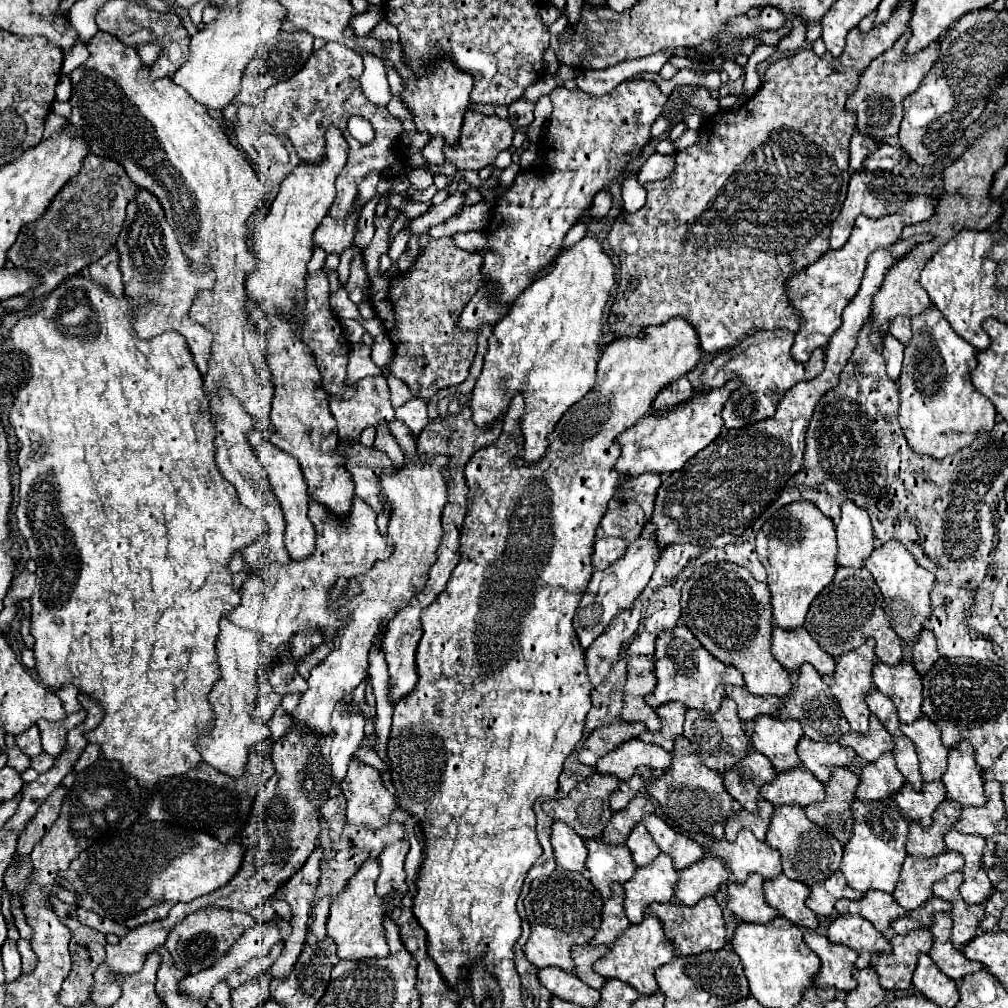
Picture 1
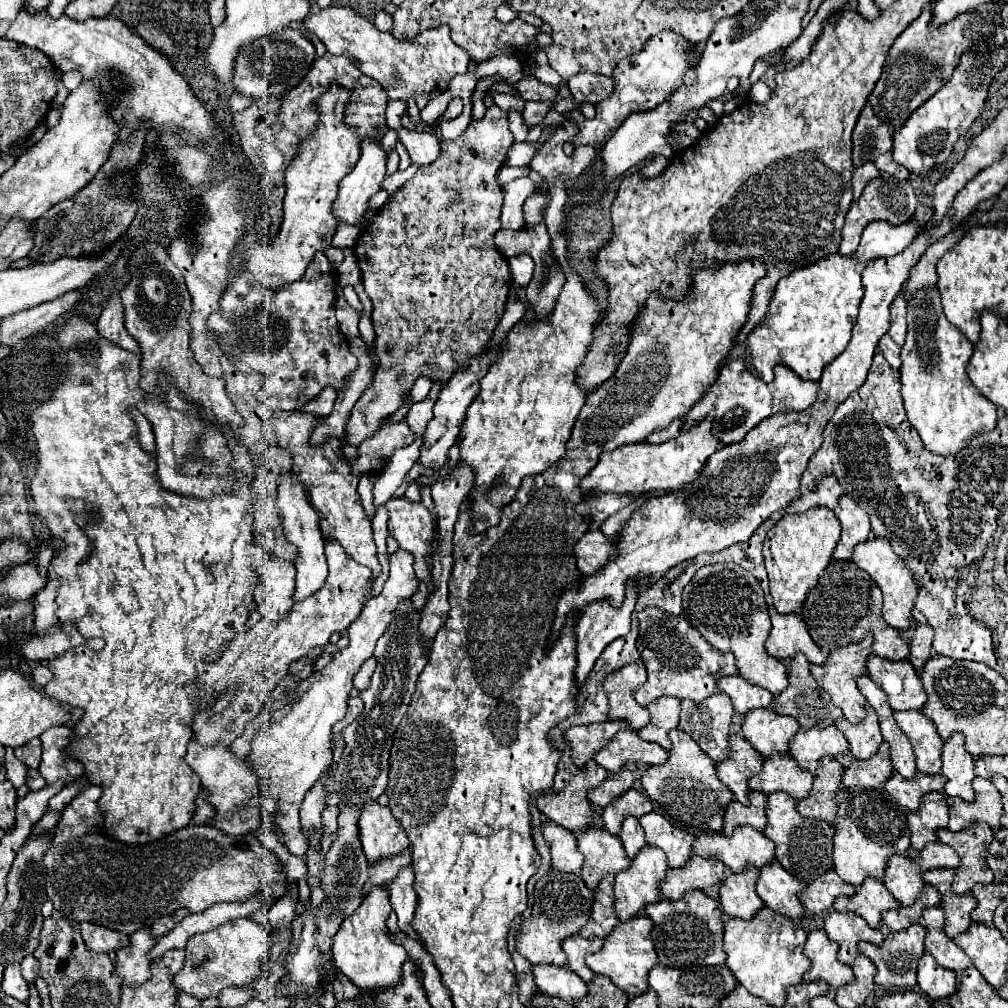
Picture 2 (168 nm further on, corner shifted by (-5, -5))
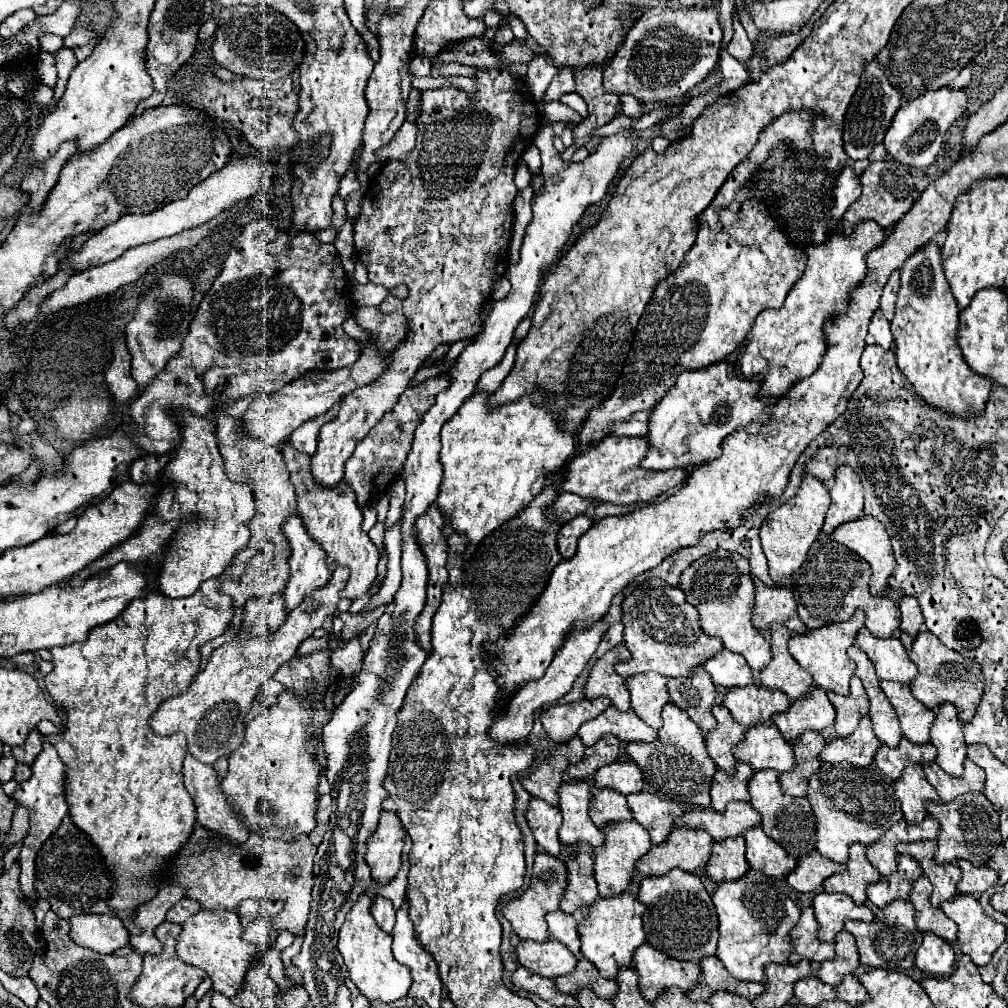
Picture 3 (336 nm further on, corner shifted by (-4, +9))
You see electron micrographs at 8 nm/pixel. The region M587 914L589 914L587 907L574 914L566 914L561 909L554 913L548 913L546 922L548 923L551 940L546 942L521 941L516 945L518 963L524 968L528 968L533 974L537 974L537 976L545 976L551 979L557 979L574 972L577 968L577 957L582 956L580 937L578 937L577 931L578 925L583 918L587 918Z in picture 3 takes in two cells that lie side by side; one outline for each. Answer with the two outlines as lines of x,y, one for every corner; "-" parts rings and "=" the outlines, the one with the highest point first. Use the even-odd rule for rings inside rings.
584,907
584,909
578,910
574,914
566,914
558,909
556,912
546,915
551,939
562,942
575,957
582,956
577,930
582,919
587,918
587,914
589,914
589,909
=
553,939
546,942
521,941
516,945
516,956
518,963
524,968
528,968
533,974
551,979
569,975
577,968
577,957
569,952
562,942

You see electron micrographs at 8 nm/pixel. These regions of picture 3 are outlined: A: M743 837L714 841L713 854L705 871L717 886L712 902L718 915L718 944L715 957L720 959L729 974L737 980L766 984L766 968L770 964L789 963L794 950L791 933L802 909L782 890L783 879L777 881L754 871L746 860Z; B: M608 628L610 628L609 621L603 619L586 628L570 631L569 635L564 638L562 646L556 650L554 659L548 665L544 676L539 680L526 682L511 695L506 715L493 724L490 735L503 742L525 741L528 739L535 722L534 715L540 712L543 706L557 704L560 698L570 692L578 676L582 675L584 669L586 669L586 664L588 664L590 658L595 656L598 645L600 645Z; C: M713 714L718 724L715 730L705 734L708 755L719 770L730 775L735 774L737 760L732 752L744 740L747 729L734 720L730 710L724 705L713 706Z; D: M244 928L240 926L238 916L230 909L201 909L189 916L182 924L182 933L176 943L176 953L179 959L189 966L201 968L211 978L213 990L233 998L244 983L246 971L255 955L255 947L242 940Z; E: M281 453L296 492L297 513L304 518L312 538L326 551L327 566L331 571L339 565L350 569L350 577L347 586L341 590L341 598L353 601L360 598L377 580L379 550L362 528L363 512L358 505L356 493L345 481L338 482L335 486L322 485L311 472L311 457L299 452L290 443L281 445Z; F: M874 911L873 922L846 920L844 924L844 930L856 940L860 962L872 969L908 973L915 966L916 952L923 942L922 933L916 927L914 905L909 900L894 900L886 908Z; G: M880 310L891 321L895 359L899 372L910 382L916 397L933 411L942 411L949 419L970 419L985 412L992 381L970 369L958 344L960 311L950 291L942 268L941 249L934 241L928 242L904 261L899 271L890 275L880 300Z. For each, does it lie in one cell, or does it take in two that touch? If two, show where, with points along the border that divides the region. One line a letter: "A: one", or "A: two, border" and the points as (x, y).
A: two, border (750, 868), (740, 878), (720, 882), (717, 885)
B: one
C: one
D: one
E: one
F: one
G: two, border (900, 270), (895, 311), (891, 321)

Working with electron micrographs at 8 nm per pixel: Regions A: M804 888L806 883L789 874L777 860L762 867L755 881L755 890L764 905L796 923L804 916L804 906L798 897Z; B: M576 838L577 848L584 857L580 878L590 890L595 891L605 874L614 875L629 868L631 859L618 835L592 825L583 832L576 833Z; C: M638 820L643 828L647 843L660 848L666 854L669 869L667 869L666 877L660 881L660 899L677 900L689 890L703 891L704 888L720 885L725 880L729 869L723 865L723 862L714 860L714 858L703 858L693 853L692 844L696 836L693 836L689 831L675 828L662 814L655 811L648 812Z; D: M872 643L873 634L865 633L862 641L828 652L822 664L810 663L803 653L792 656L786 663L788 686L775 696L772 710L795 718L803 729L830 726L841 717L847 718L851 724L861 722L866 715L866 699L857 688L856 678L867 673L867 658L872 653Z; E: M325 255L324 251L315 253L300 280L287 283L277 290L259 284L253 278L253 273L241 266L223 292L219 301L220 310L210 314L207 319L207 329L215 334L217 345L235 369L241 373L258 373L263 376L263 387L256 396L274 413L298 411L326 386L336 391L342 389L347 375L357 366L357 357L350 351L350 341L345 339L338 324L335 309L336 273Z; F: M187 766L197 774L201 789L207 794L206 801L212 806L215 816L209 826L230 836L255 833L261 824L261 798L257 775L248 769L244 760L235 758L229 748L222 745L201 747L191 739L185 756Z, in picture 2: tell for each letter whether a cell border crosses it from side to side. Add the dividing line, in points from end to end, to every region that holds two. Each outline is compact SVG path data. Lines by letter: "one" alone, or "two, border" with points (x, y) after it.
A: one
B: one
C: two, border (692, 852), (683, 865), (669, 868)
D: two, border (810, 663), (808, 665), (808, 672), (844, 716)
E: one
F: one

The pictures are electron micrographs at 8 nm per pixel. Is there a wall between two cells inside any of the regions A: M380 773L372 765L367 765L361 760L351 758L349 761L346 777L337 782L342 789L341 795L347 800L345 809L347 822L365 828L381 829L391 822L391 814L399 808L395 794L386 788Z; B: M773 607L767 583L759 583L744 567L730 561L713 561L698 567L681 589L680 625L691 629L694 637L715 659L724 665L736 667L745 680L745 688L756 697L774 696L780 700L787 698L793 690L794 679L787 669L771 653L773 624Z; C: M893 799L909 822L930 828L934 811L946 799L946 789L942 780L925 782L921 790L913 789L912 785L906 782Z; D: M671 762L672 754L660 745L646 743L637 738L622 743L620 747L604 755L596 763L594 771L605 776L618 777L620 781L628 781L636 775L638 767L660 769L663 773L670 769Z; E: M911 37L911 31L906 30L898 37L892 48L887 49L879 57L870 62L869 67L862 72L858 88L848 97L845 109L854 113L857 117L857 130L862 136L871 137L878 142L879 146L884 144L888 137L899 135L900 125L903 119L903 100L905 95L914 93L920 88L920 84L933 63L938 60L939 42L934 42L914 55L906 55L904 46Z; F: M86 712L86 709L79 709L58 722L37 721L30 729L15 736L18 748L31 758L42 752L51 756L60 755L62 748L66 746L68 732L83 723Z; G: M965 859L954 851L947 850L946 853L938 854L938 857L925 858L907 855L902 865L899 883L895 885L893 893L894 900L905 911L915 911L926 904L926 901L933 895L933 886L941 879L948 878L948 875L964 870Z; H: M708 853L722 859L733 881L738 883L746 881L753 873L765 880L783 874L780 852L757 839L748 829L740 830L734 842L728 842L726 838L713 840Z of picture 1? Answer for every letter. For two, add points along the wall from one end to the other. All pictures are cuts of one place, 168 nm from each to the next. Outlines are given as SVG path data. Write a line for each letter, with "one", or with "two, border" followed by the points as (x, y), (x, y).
A: one
B: one
C: one
D: one
E: one
F: two, border (35, 725), (39, 731), (43, 751)
G: one
H: one

